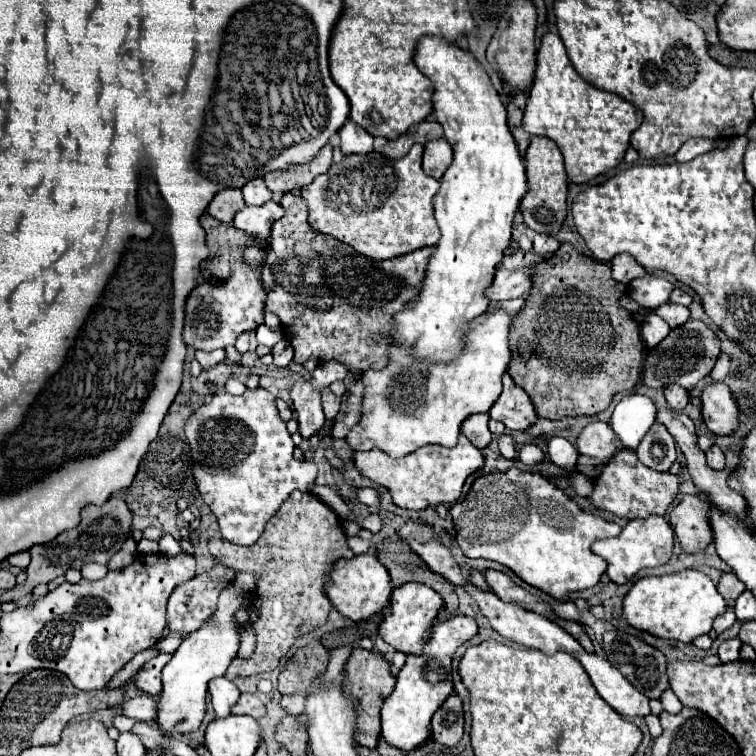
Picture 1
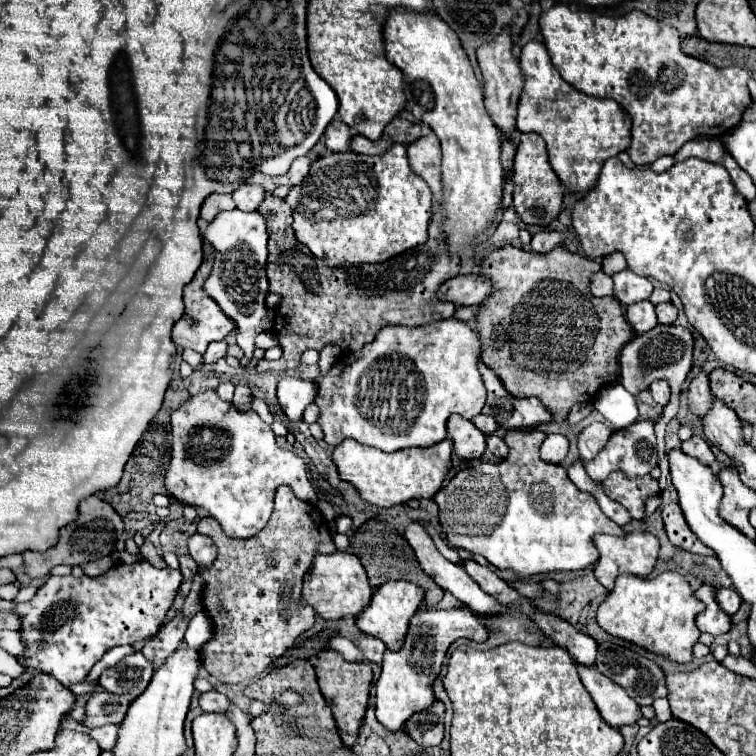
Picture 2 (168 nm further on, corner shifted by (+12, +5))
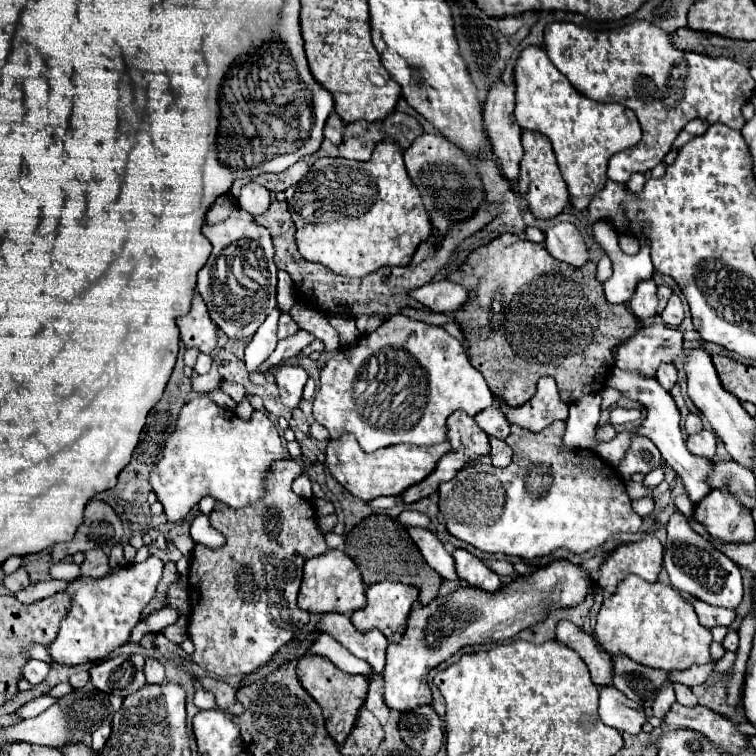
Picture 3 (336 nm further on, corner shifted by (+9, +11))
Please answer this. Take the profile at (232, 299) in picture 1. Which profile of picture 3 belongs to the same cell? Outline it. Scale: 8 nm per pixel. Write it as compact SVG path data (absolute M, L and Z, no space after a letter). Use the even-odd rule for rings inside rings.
M199 292L193 294L193 302L191 302L189 314L177 318L177 326L179 326L179 332L181 332L181 342L187 348L195 346L195 348L199 348L205 354L211 354L215 350L219 328L211 320L207 304L199 296Z

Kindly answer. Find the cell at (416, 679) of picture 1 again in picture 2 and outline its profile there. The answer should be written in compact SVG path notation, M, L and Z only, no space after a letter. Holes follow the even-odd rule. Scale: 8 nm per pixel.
M452 608L452 610L418 610L412 620L410 620L410 628L408 628L408 634L406 634L406 640L402 644L402 648L398 652L392 652L392 650L386 650L384 652L384 658L382 658L382 674L380 674L380 680L376 682L376 718L378 722L388 728L390 732L396 732L396 730L402 730L404 722L420 712L420 710L426 710L428 706L432 706L434 702L434 692L432 692L432 682L436 680L436 676L440 674L440 668L442 668L442 660L444 660L444 654L448 652L450 644L458 638L470 638L474 642L484 642L486 638L490 636L490 628L488 628L488 618L478 618L476 612L468 610L468 608Z

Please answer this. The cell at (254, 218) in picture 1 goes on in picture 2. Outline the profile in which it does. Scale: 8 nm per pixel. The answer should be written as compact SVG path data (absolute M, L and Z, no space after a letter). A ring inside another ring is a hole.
M230 210L220 212L204 230L204 240L214 248L214 264L208 280L204 282L206 294L236 322L236 342L244 350L244 356L252 360L254 356L254 338L264 332L266 318L266 296L268 296L268 278L266 278L266 260L268 260L268 232L266 220L260 212L242 212Z

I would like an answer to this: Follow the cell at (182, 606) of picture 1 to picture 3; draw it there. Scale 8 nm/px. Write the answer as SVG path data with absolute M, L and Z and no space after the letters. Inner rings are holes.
M147 656L145 676L147 676L147 682L151 682L151 684L161 684L161 682L165 680L165 666L163 666L157 658Z

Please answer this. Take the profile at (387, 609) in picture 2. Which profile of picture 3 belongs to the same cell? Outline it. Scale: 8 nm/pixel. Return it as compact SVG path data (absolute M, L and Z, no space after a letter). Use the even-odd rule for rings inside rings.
M377 582L377 584L371 584L367 588L367 606L363 610L355 610L351 620L355 626L361 628L361 632L367 632L367 630L381 630L389 642L399 642L405 628L407 628L407 618L409 618L409 612L411 612L411 606L413 602L417 600L419 596L419 588L415 586L409 586L409 584L401 584L401 582Z

